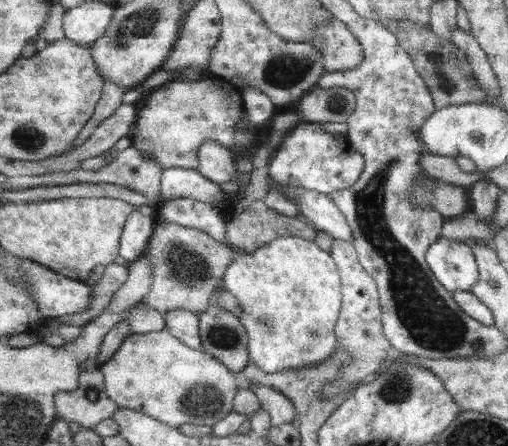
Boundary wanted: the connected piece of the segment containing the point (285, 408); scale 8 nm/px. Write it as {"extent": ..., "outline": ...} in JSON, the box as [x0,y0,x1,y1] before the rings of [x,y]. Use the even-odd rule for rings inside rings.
{"extent":[250,383,296,426],"outline":[[[253,383],[250,385],[260,400],[260,408],[267,410],[270,414],[270,424],[280,426],[281,424],[294,424],[296,410],[289,398],[273,387]]]}

